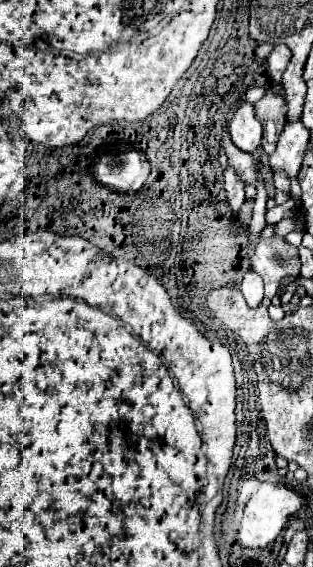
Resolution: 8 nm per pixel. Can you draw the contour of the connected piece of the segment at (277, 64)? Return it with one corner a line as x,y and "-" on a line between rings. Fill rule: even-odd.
275,44
269,58
267,58
267,68
269,68
269,76
275,82
281,82
281,74
285,70
285,66
289,64
289,48
285,44

